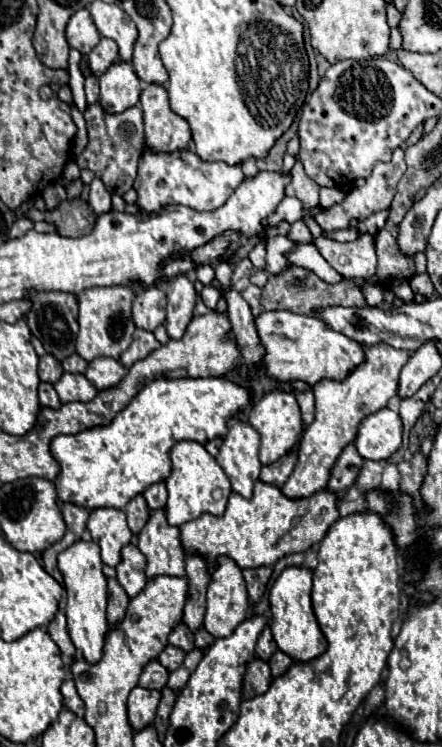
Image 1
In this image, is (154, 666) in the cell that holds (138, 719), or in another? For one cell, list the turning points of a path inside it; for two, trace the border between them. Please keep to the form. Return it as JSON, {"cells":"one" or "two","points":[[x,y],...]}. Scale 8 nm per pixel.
{"cells":"two","points":[[138,686],[144,687],[145,689],[161,690]]}

